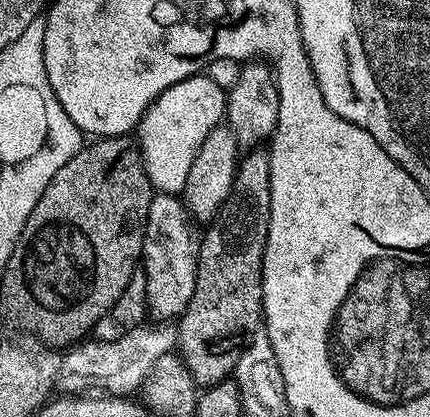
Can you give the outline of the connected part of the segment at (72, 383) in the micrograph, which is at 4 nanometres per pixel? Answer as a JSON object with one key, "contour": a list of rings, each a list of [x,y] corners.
{"contour":[[[137,326],[125,333],[125,337],[117,337],[117,341],[101,341],[91,337],[72,346],[64,354],[56,381],[58,390],[65,395],[106,393],[120,397],[134,396],[142,388],[149,369],[153,369],[158,359],[172,354],[177,347],[174,326],[147,326]]]}

